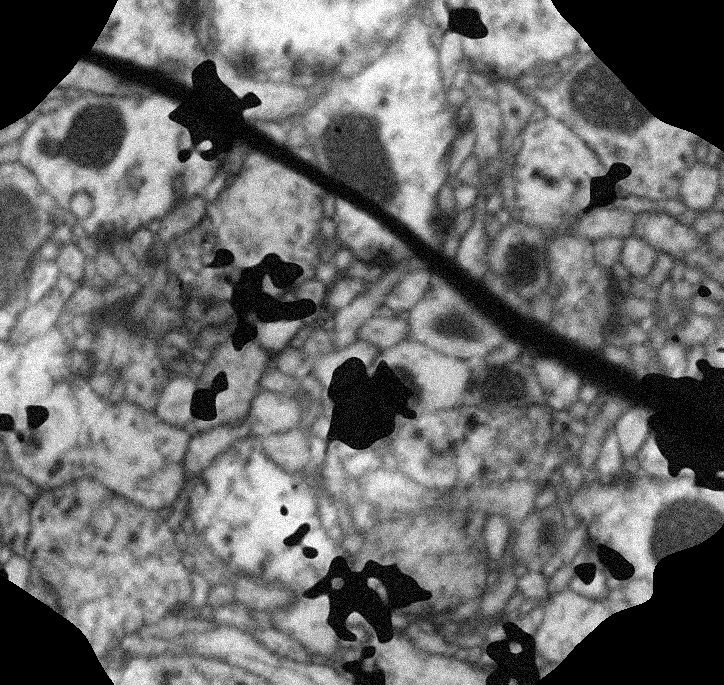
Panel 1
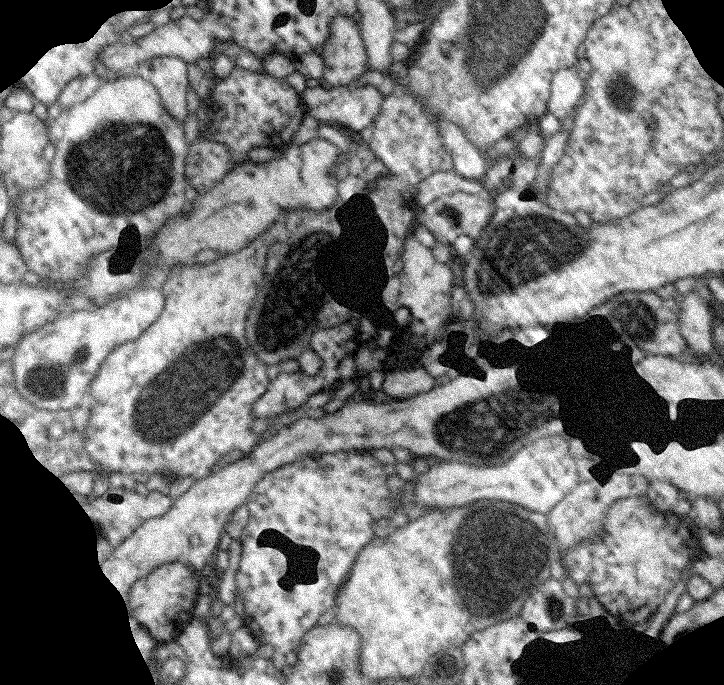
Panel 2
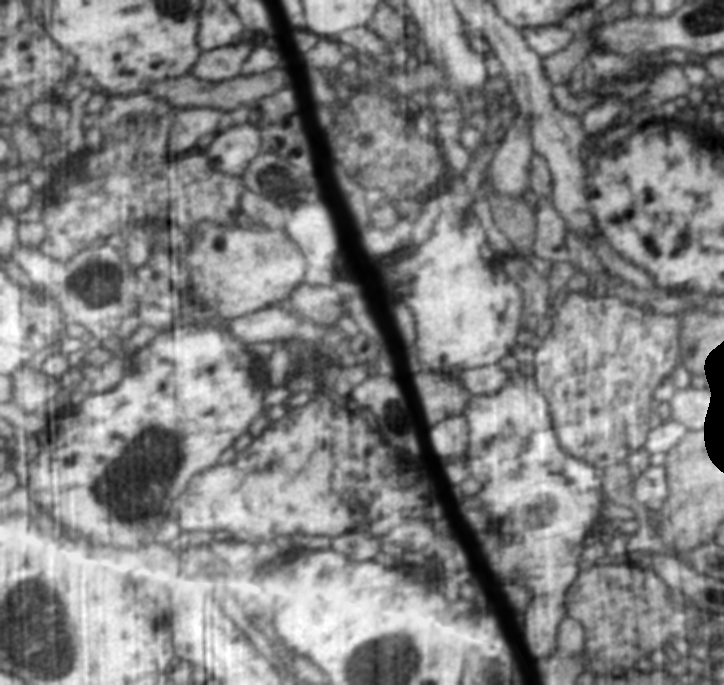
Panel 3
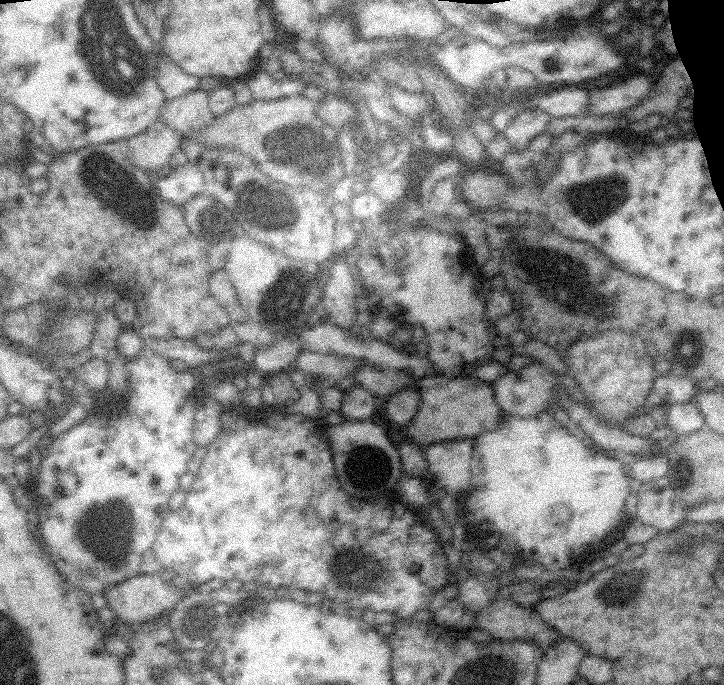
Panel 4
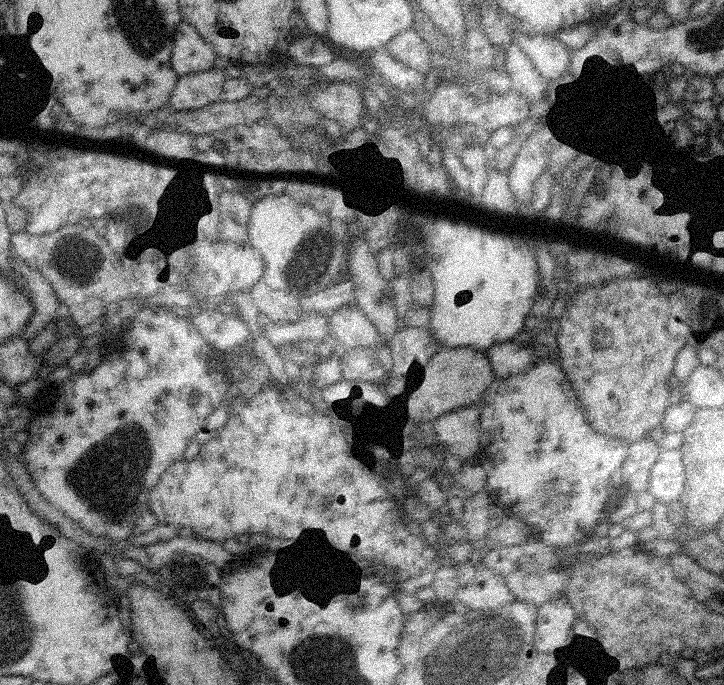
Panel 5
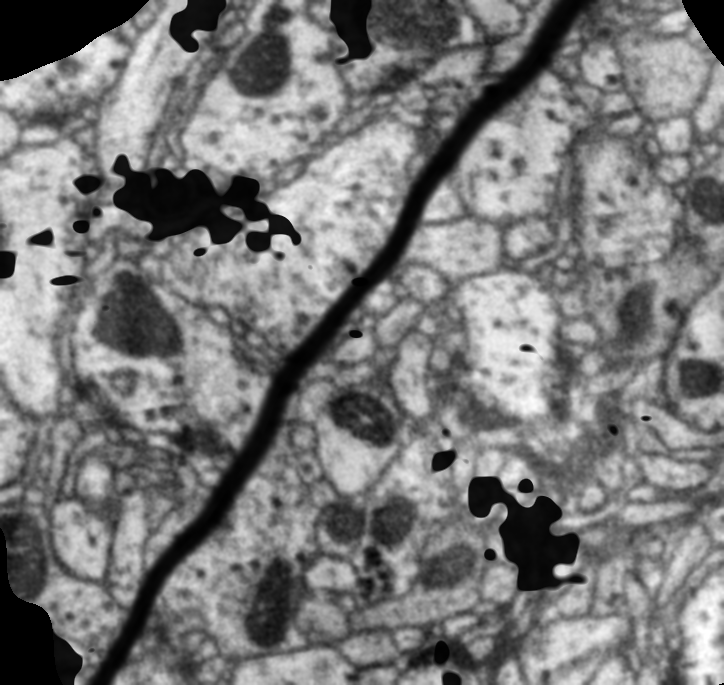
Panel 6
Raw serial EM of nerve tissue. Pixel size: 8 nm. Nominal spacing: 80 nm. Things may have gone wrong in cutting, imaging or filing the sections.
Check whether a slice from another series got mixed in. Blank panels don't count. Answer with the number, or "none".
2

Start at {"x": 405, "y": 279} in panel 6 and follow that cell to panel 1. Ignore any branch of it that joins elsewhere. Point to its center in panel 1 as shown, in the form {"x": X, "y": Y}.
{"x": 270, "y": 414}

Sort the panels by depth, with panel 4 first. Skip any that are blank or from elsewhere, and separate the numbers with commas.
4, 6, 5, 3, 1

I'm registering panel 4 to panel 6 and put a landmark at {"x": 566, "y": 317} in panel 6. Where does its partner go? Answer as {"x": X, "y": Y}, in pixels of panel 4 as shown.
{"x": 507, "y": 313}

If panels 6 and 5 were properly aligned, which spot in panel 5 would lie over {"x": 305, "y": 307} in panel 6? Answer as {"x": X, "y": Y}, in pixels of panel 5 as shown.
{"x": 267, "y": 428}

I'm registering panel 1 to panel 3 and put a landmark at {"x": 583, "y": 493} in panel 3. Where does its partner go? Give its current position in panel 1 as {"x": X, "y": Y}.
{"x": 37, "y": 471}

